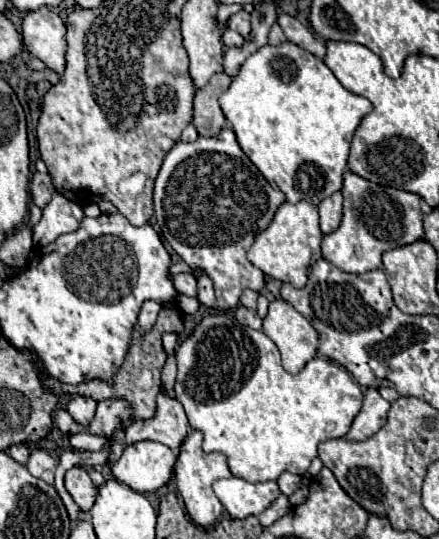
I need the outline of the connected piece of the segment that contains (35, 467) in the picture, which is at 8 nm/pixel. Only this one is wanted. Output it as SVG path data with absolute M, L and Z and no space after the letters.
M35 449L35 451L31 451L29 461L27 461L27 469L29 469L31 475L35 475L35 477L43 479L45 483L53 485L55 467L57 467L57 463L55 463L55 459L53 459L47 451L43 451L43 449Z

